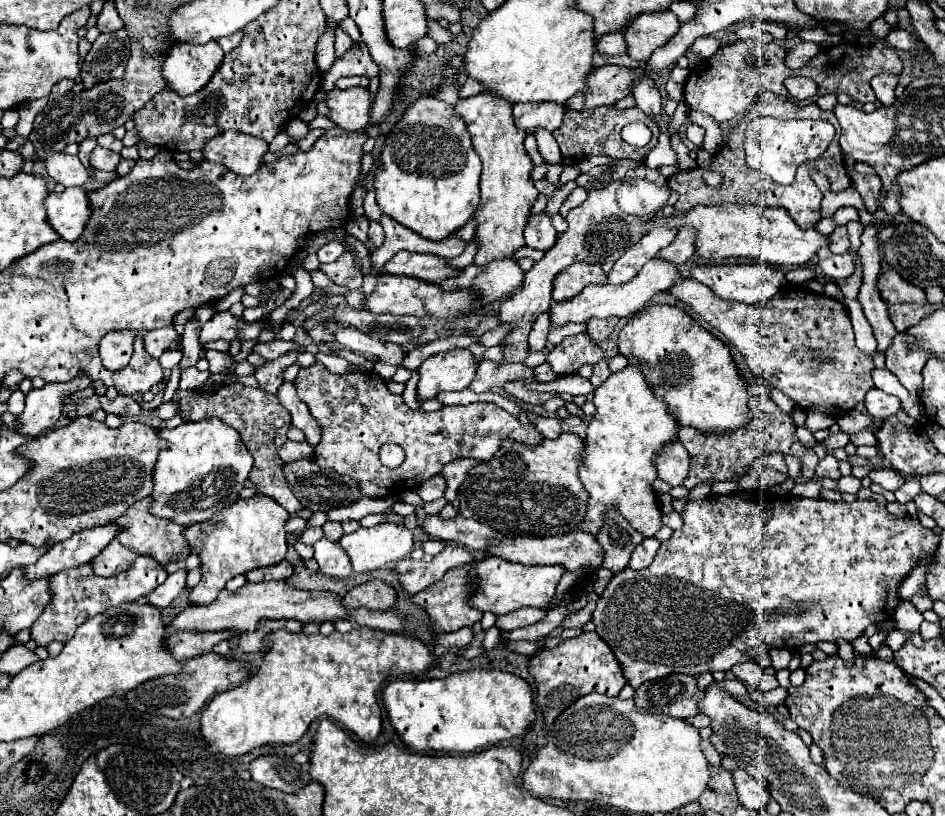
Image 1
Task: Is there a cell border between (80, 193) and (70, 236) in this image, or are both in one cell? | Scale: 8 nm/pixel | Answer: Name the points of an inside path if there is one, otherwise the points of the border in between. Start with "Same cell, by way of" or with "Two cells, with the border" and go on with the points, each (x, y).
Same cell, by way of (68, 219), (77, 229)

